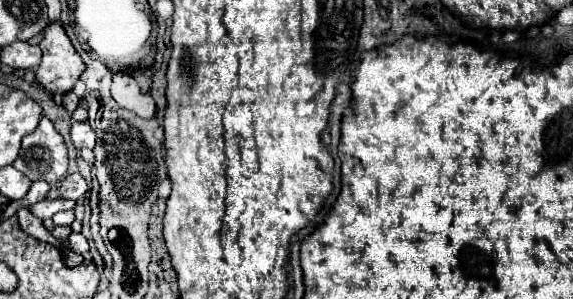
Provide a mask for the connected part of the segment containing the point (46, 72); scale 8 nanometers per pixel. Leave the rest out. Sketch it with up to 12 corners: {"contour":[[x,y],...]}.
{"contour":[[51,23],[35,71],[49,97],[69,93],[85,63]]}

